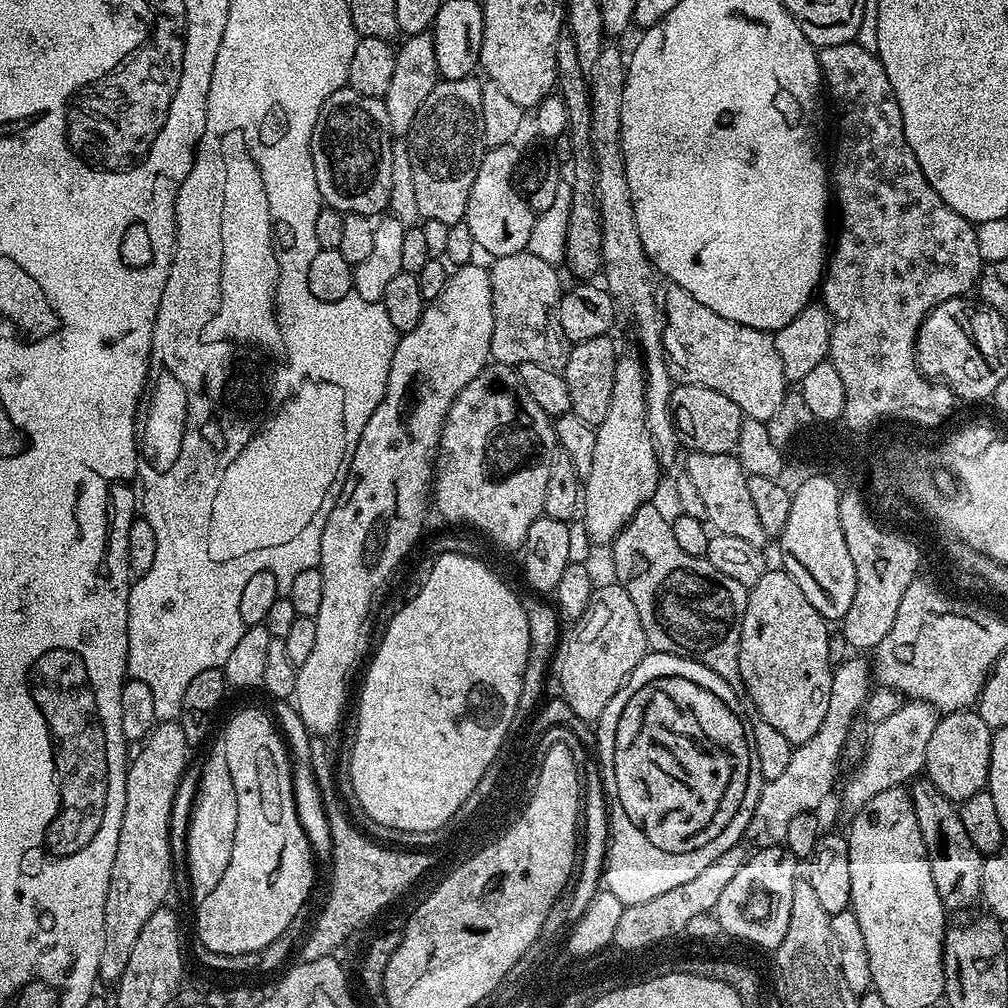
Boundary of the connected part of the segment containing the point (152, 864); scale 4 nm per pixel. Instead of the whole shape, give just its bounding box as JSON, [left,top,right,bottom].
[99,720,189,982]

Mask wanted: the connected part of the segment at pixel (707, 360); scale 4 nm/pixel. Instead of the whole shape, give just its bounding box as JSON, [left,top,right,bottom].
[658,282,790,422]

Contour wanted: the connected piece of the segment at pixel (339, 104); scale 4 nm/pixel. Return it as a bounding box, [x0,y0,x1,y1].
[312,87,394,218]

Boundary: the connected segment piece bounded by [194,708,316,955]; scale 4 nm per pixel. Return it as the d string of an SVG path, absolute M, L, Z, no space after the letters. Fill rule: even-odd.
M244 708L228 720L222 735L230 778L237 795L238 816L234 831L233 849L230 850L229 866L213 892L195 905L195 939L202 941L210 950L222 955L246 954L269 946L283 932L295 916L305 910L304 903L312 892L314 857L306 834L298 822L296 803L292 797L292 765L286 741L278 731L273 717L260 708Z

